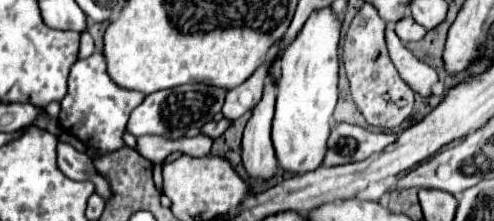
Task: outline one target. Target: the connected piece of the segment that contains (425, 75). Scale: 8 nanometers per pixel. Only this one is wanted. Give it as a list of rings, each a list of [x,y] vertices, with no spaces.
[[[388,23],[386,25],[386,43],[388,43],[388,53],[390,59],[394,61],[400,77],[404,77],[404,81],[420,95],[430,95],[430,87],[438,81],[438,73],[428,67],[426,63],[422,63],[420,59],[416,59],[406,47],[404,43],[396,37],[394,33],[394,25]]]

